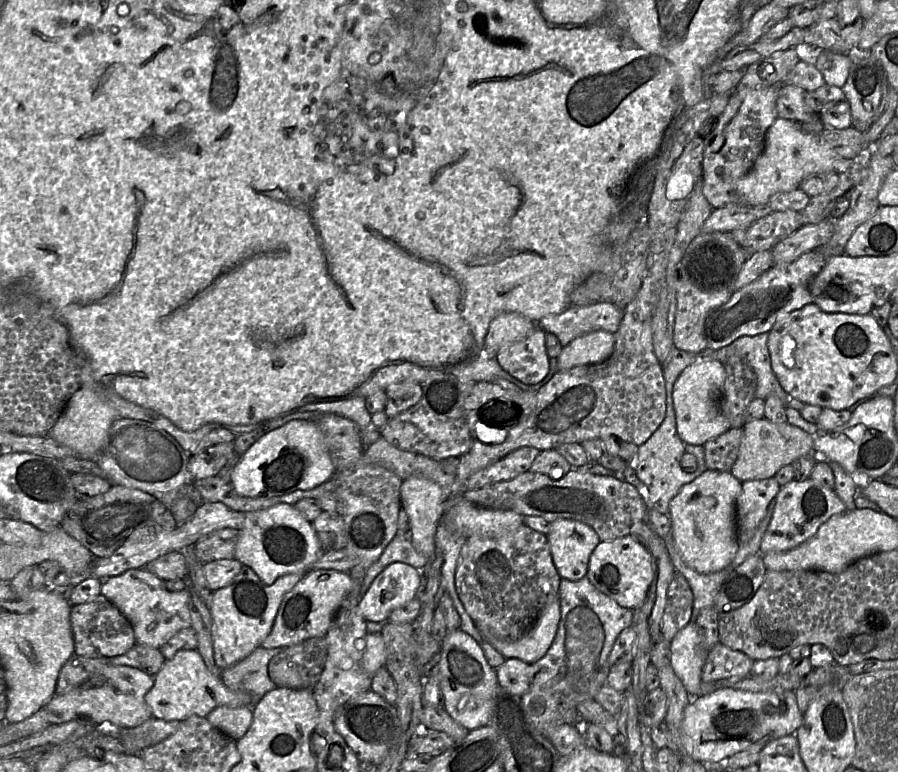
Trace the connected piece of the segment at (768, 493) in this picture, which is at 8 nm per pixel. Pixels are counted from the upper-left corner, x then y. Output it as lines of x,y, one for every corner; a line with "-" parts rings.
774,478
749,480
741,482
741,493
736,499
736,534
738,545
746,544
754,535
757,527
766,514
769,503
774,500
780,485

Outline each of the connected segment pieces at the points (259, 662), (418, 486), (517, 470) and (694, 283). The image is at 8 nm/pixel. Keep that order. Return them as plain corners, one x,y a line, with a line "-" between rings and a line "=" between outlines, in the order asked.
258,647
243,660
222,669
223,683
232,691
249,694
255,705
269,691
277,688
269,677
268,666
271,659
282,650
=
411,476
400,489
401,508
409,517
411,542
415,550
428,559
435,554
435,535
444,513
444,494
431,479
=
521,447
487,468
472,474
467,480
467,490
477,490
501,481
508,481
530,471
531,465
540,450
534,447
=
701,232
690,242
677,264
673,344
678,350
699,354
707,349
705,319
735,292
736,278
748,257
747,251
737,243
731,232

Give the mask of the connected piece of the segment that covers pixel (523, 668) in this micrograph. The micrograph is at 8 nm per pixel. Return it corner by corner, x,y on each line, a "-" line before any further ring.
507,658
495,669
498,684
511,695
521,697
531,684
531,664

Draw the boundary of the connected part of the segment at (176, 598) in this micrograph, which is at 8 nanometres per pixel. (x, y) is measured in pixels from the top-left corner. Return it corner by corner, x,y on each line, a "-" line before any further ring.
130,569
103,580
101,594
129,620
136,644
160,649
175,634
192,625
187,589
171,591
164,580
146,569

